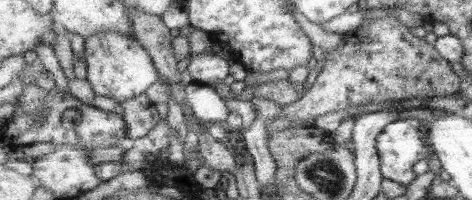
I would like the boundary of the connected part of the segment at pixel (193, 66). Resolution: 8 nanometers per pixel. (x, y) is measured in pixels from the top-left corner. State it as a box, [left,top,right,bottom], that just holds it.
[187,52,230,86]

